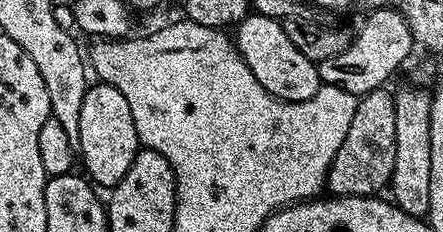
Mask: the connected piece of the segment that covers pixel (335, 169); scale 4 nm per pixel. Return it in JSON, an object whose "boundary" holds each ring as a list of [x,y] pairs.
{"boundary":[[[383,87],[371,93],[361,94],[362,101],[353,106],[350,115],[348,135],[344,135],[344,143],[340,143],[340,151],[336,151],[336,159],[330,165],[326,176],[326,189],[335,197],[373,197],[381,194],[389,186],[390,176],[396,163],[396,103],[394,93]]]}

